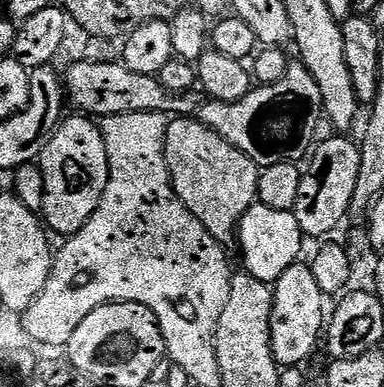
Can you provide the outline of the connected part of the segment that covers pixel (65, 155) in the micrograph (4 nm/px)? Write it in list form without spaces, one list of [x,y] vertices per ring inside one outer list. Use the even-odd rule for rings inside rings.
[[[67,116],[60,121],[37,159],[37,167],[43,174],[44,180],[41,218],[52,235],[70,236],[76,234],[81,228],[85,228],[85,224],[89,220],[89,216],[93,216],[97,204],[101,204],[101,196],[105,192],[105,184],[109,180],[109,156],[105,152],[105,140],[100,123],[87,116],[75,117],[77,118]]]

